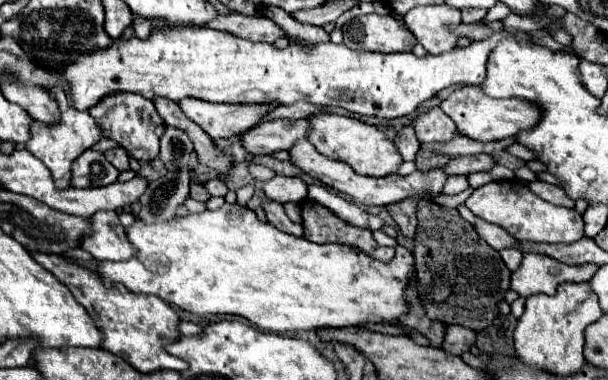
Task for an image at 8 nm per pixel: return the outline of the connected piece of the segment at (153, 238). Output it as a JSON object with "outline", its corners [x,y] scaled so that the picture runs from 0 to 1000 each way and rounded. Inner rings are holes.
{"outline":[[[368,537],[362,553],[339,553],[332,563],[309,563],[306,574],[286,574],[280,584],[266,584],[266,589],[237,589],[230,579],[220,584],[220,595],[207,600],[211,632],[227,653],[227,668],[207,689],[164,689],[161,721],[171,732],[171,742],[178,742],[178,753],[197,742],[204,747],[214,768],[224,774],[253,774],[263,779],[270,795],[286,800],[306,821],[316,826],[382,826],[382,832],[398,832],[408,847],[421,853],[431,868],[447,868],[447,874],[484,874],[484,868],[516,868],[516,863],[579,863],[579,858],[595,858],[595,853],[648,853],[655,847],[658,826],[668,826],[671,805],[668,805],[668,763],[674,753],[678,737],[684,745],[684,763],[691,768],[684,732],[684,705],[681,674],[671,653],[664,647],[651,647],[651,668],[641,689],[622,689],[618,679],[605,674],[602,663],[589,658],[589,653],[576,653],[569,642],[513,642],[503,626],[490,626],[490,621],[477,621],[470,611],[457,611],[454,595],[447,595],[444,584],[428,584],[424,568],[411,553],[411,547],[395,547],[391,537]]]}

